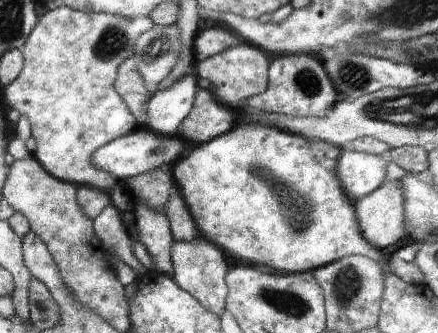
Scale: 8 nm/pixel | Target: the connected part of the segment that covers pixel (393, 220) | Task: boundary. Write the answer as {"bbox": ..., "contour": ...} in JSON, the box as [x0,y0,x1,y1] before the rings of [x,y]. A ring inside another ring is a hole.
{"bbox":[355,179,407,249],"contour":[[[397,179],[387,180],[380,185],[373,193],[355,201],[357,221],[361,235],[367,243],[371,243],[377,249],[386,249],[395,245],[397,241],[407,237],[407,225],[405,225],[405,191]]]}

